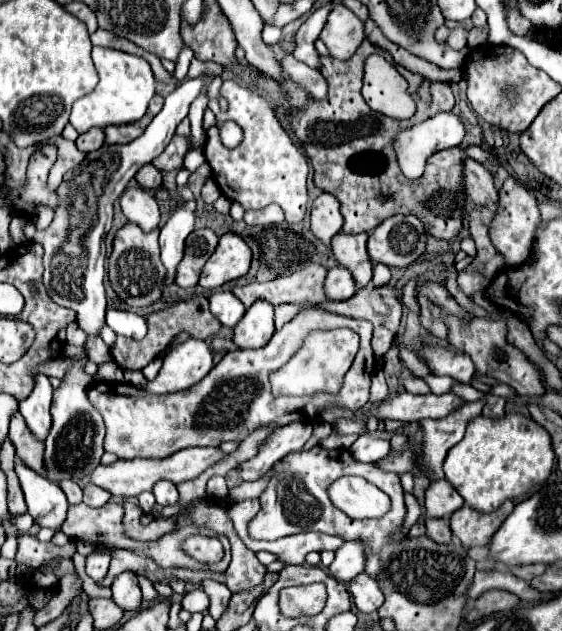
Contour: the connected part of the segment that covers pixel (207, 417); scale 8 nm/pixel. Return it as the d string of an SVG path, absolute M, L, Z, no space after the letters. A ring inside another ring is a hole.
M303 308L289 324L285 324L281 330L273 334L267 346L261 350L233 350L227 352L221 362L205 376L205 380L197 382L193 388L185 392L175 392L175 394L149 394L145 390L137 390L135 386L127 382L97 382L89 390L89 400L93 400L95 408L101 412L105 426L107 426L107 436L105 436L105 450L117 454L123 460L133 460L133 458L165 458L171 456L177 450L189 448L189 446L219 446L221 442L241 442L245 440L251 432L255 432L261 426L269 424L289 424L295 420L313 420L317 418L323 410L331 408L347 408L351 412L361 410L369 402L369 386L371 386L371 376L375 372L375 356L371 350L371 332L373 326L367 320L351 320L345 316L337 314L327 314L319 308ZM333 328L351 328L361 336L361 348L357 358L353 360L353 366L345 374L345 382L339 394L321 394L315 398L273 398L271 394L271 384L269 384L269 374L281 368L295 352L297 346L301 344L303 336L307 336L311 330L333 330Z

